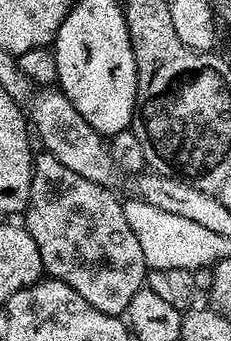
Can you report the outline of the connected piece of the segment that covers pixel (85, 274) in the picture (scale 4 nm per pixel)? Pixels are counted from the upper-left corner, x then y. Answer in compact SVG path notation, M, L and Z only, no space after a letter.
M41 151L32 162L30 198L22 213L22 224L34 238L38 254L42 254L44 271L51 279L66 282L66 286L82 294L82 298L86 298L94 310L123 317L130 306L130 298L145 287L150 269L142 258L142 246L138 246L134 230L130 230L130 225L126 223L121 197L116 197L114 193L112 188L104 188L90 182L90 178L82 178L82 174L74 174L74 170L62 166L54 154Z

